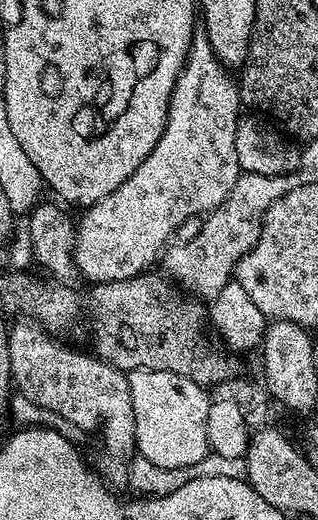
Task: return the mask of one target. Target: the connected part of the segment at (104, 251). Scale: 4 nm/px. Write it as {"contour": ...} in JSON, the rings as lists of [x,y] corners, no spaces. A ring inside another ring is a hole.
{"contour":[[[198,35],[195,36],[194,40],[190,42],[190,54],[186,56],[186,65],[182,69],[182,74],[178,77],[178,82],[176,83],[176,87],[174,88],[174,95],[170,99],[170,110],[168,111],[168,115],[166,116],[166,130],[163,131],[163,133],[160,135],[160,139],[156,143],[156,147],[152,147],[152,151],[148,155],[148,159],[144,159],[144,163],[140,163],[140,167],[136,172],[134,172],[132,175],[128,175],[128,179],[124,179],[124,183],[120,183],[120,187],[116,191],[112,191],[112,195],[104,195],[104,199],[100,199],[95,203],[95,205],[89,206],[85,210],[86,213],[82,217],[82,222],[79,220],[76,225],[76,232],[74,234],[74,252],[72,254],[72,265],[73,268],[78,268],[80,272],[83,273],[84,276],[87,277],[87,282],[90,283],[105,283],[107,281],[119,281],[120,279],[128,279],[129,277],[136,277],[139,276],[147,270],[151,268],[150,265],[159,260],[163,256],[164,250],[167,248],[168,242],[171,240],[169,239],[170,236],[173,235],[174,232],[177,231],[178,228],[181,227],[182,224],[185,223],[186,220],[189,219],[189,217],[198,217],[201,218],[203,215],[207,213],[211,213],[212,210],[214,210],[216,207],[220,207],[220,203],[224,203],[224,199],[228,199],[228,191],[232,191],[232,187],[236,187],[236,183],[238,182],[239,176],[240,176],[240,170],[238,168],[238,160],[236,159],[236,127],[238,126],[239,120],[240,120],[240,112],[238,113],[238,109],[240,110],[240,100],[239,100],[239,82],[237,80],[234,81],[232,78],[231,70],[227,69],[225,65],[223,65],[222,60],[218,58],[217,55],[212,51],[212,47],[208,43],[208,39],[205,37],[205,35]]]}

